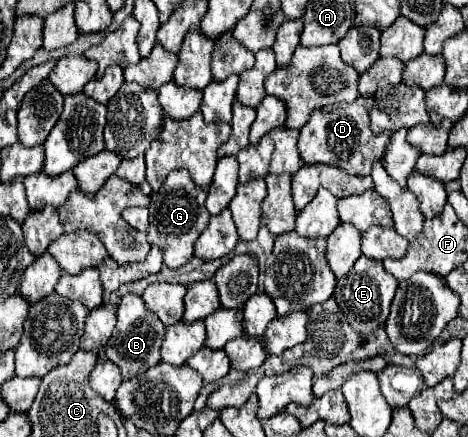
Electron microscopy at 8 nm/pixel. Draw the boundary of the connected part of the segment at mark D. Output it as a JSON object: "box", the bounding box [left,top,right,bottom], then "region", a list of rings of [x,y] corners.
{"box":[298,97,390,175],"region":[[[358,97],[354,103],[342,103],[342,105],[332,105],[314,111],[310,121],[300,129],[300,139],[298,139],[298,151],[304,163],[314,165],[314,163],[324,163],[338,167],[346,171],[348,175],[370,175],[372,165],[382,159],[386,145],[390,141],[388,135],[374,135],[370,131],[368,123],[368,113],[374,105],[374,99],[368,97]]]}

